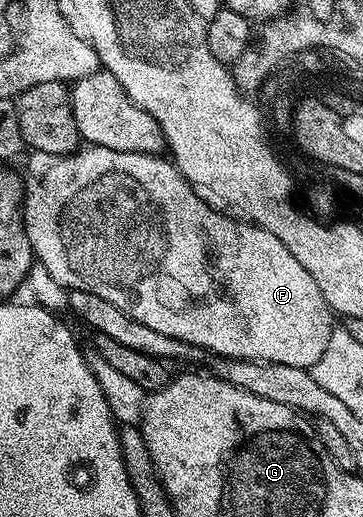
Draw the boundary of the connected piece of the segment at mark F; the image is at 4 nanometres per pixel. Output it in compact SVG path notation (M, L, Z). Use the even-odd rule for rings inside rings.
M85 146L80 150L72 152L70 156L63 156L52 161L53 164L45 172L45 177L38 182L37 185L30 187L25 194L25 229L27 230L27 238L33 247L33 255L38 265L45 267L45 272L49 275L49 280L54 285L60 286L65 290L72 290L75 286L79 286L79 290L90 292L91 294L99 294L99 298L107 298L107 302L112 302L114 306L119 306L119 310L123 310L123 314L127 314L131 318L135 318L135 322L143 322L143 326L151 326L151 330L159 330L159 334L167 334L167 338L175 338L182 340L188 344L194 344L200 348L204 348L206 353L213 356L226 356L227 358L235 358L236 360L254 360L255 362L263 362L264 364L282 364L283 366L299 366L300 368L312 369L315 362L319 362L320 355L327 348L327 338L331 338L335 327L335 313L330 308L329 303L323 298L323 294L319 290L319 286L315 286L315 278L311 278L311 274L307 274L307 270L303 270L302 264L295 259L295 254L291 254L291 250L287 250L287 246L283 246L283 242L279 242L279 238L275 238L275 234L267 234L267 230L257 227L243 220L233 220L229 216L224 216L222 212L215 211L211 206L207 206L207 202L203 202L195 194L195 190L191 190L191 186L181 177L181 172L176 164L170 162L164 155L154 154L148 156L142 152L120 152L119 150L107 150L96 146ZM61 272L67 274L67 278L75 278L75 280L64 280L61 284Z

